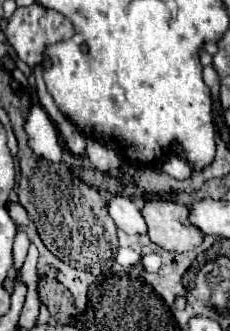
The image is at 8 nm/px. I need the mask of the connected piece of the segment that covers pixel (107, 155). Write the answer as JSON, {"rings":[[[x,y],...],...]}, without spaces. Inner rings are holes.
{"rings":[[[92,138],[88,140],[88,158],[102,172],[114,172],[122,164],[122,156],[114,148],[108,148]]]}

